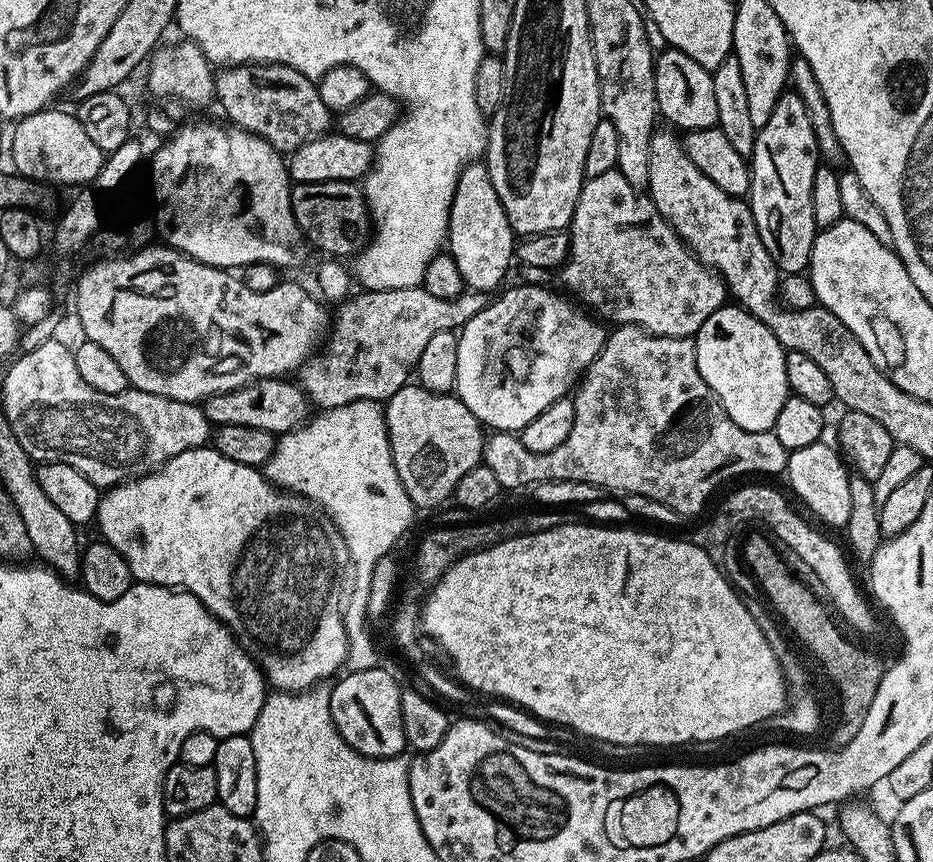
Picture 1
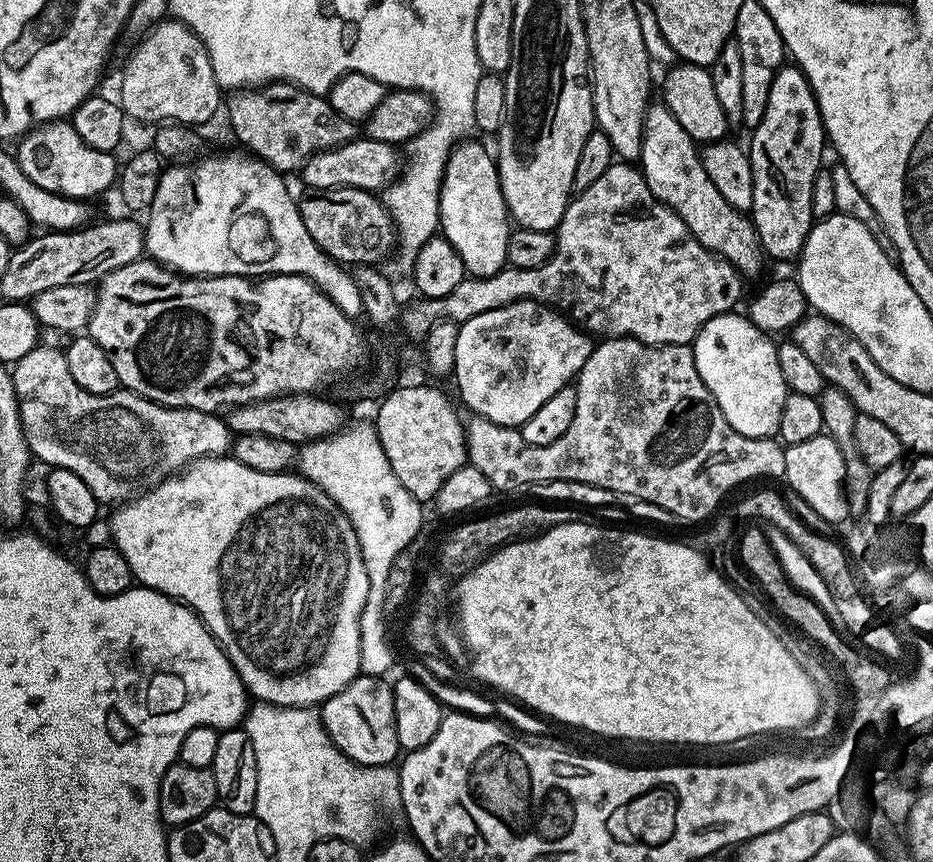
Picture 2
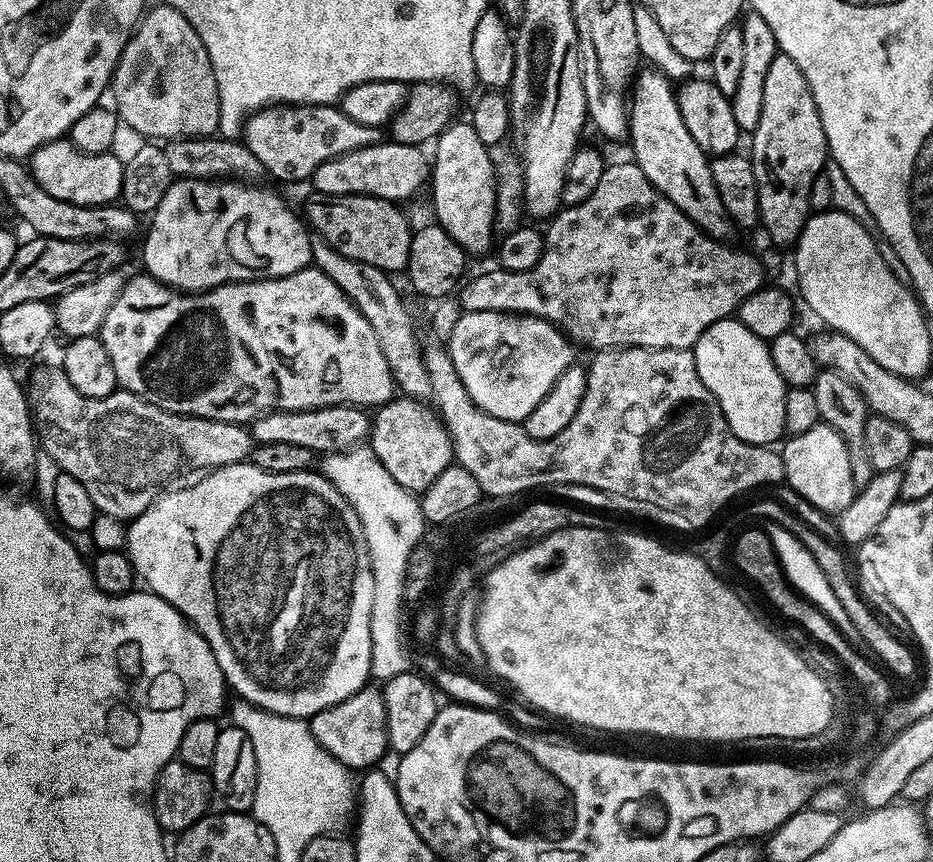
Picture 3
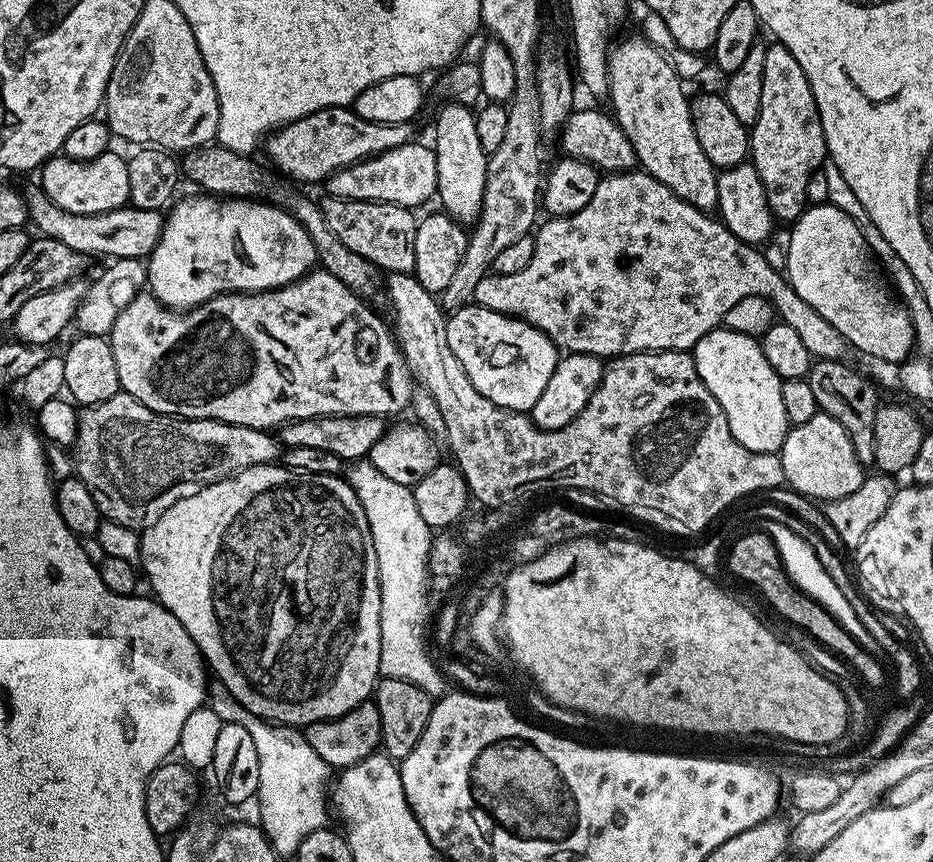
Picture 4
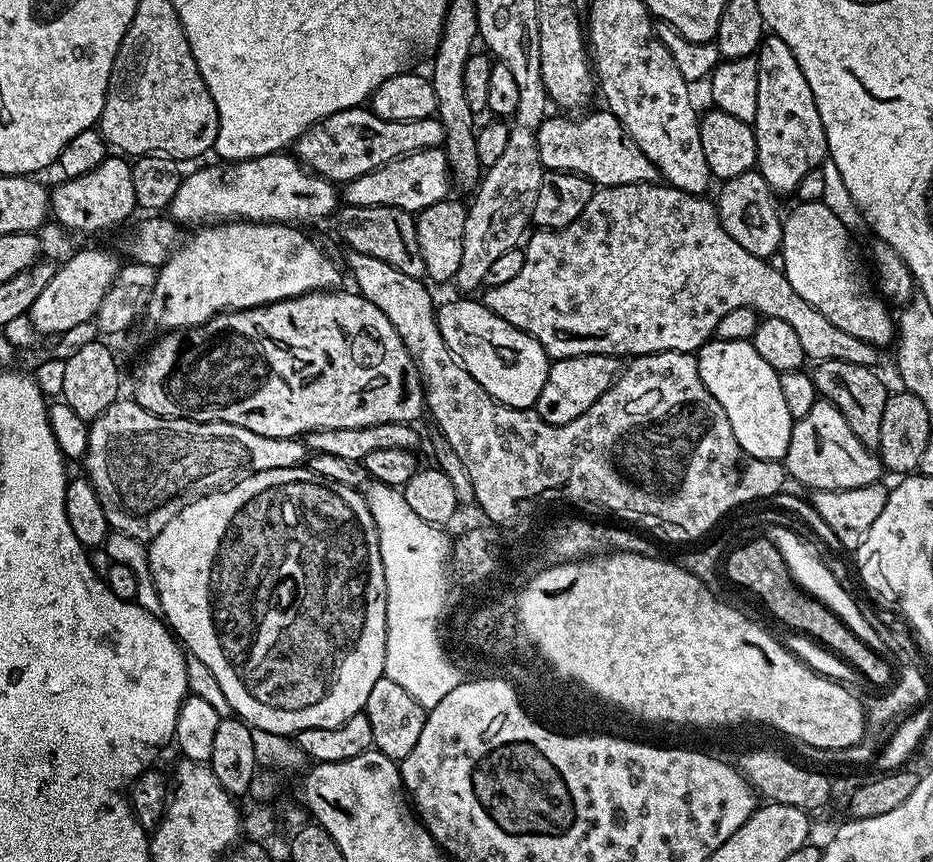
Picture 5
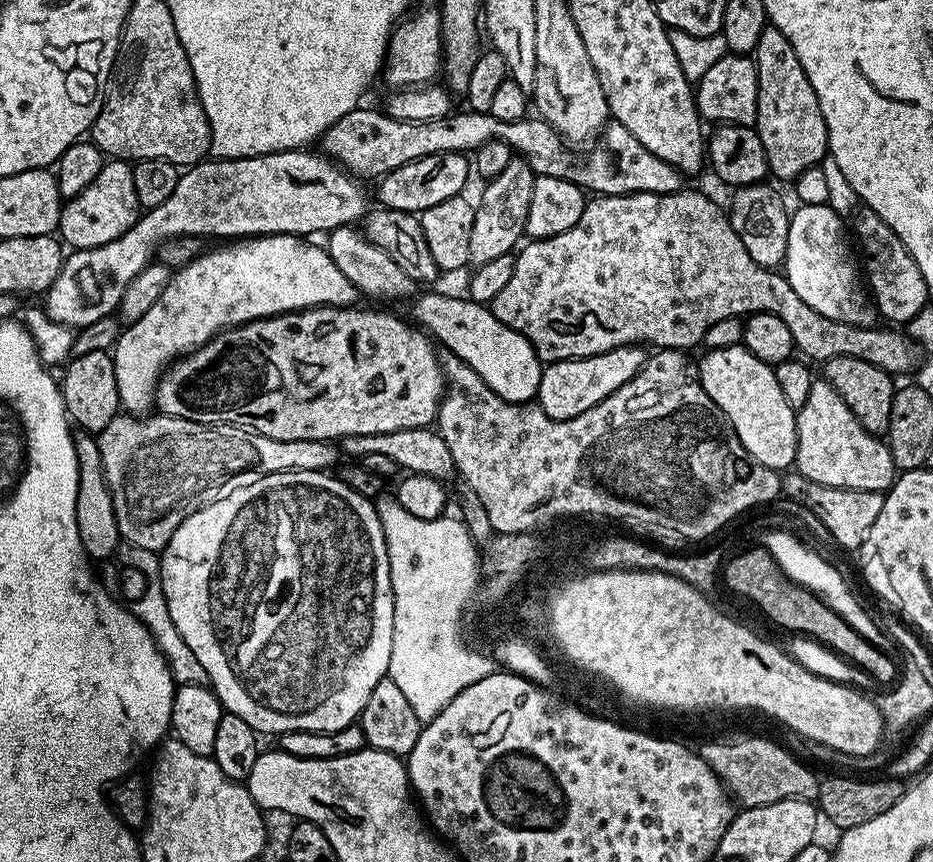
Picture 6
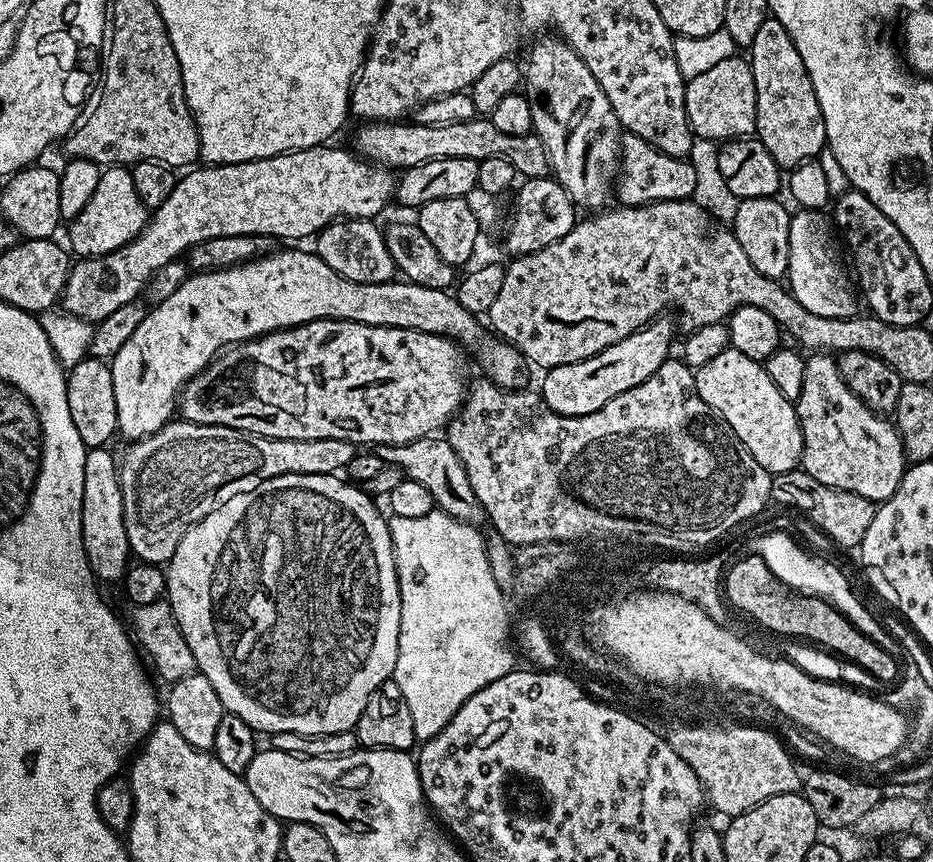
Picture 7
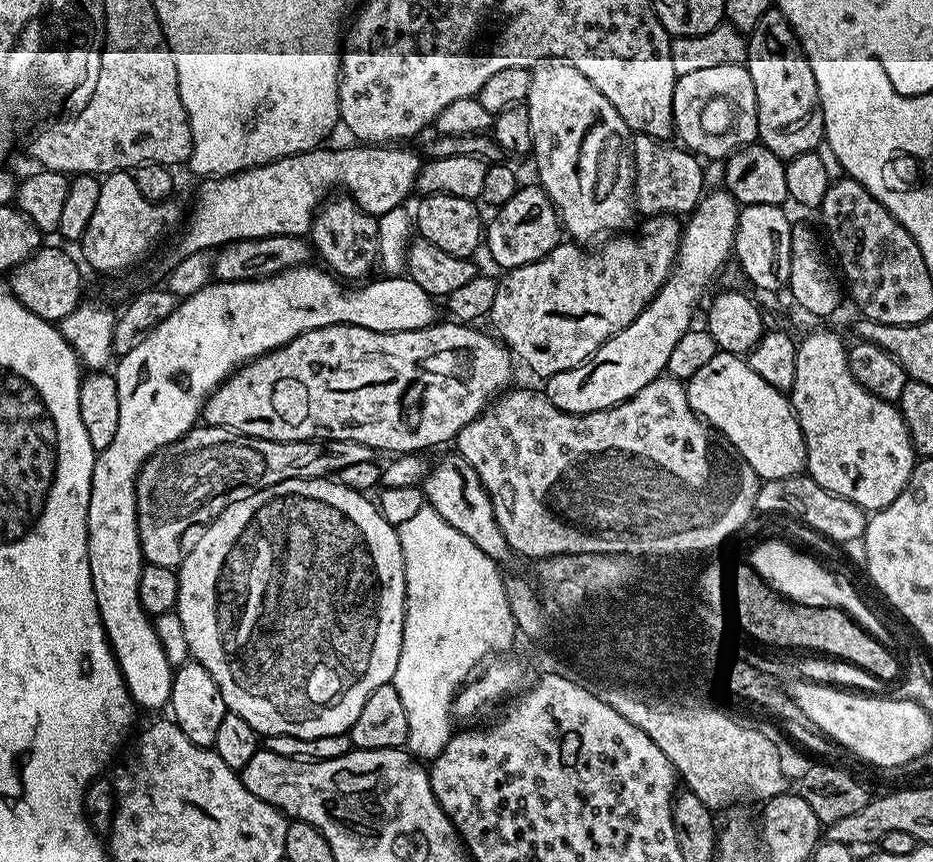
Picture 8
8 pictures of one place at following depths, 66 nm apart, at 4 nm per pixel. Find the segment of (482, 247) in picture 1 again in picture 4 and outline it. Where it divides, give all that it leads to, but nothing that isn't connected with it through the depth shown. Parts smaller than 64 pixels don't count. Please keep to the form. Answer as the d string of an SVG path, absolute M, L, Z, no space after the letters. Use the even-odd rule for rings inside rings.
M448 102L436 116L436 161L438 162L438 186L436 196L439 207L453 216L459 224L475 225L482 210L482 198L486 190L486 170L489 153L482 150L478 138L476 112L469 105Z

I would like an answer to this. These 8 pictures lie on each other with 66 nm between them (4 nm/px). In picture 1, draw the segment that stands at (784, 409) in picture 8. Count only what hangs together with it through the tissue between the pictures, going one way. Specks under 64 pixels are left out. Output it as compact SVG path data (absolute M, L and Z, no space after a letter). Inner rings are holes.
M725 306L714 310L714 314L702 322L694 339L698 370L722 402L726 414L730 414L742 430L771 432L778 410L782 410L782 402L790 395L784 361L786 350L778 338L774 338L770 329L745 308Z

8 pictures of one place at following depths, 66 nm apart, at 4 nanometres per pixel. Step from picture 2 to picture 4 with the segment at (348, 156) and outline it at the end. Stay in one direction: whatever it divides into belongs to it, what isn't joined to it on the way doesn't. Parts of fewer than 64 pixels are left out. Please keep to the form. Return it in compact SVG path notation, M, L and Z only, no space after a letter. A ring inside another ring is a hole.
M409 142L403 144L402 146L398 146L394 150L386 150L382 154L378 154L377 156L367 156L362 162L358 162L357 164L351 164L350 166L346 166L342 170L338 170L332 176L329 176L326 181L326 190L327 195L334 199L344 199L344 200L353 200L354 202L372 202L372 203L394 203L398 206L402 206L403 208L411 208L413 210L419 209L419 204L424 204L428 199L433 199L436 196L436 187L438 186L438 162L436 161L436 150L435 147L429 146L428 148L424 144L416 144L417 142Z

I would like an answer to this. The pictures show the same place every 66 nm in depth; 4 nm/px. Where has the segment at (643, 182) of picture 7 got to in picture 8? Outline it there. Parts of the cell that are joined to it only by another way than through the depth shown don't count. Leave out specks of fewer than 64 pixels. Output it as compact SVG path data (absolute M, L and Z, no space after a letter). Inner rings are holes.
M638 132L632 138L632 157L636 171L634 208L639 215L641 212L641 217L683 217L690 214L706 195L703 168L705 165L687 148L647 136L645 132Z

